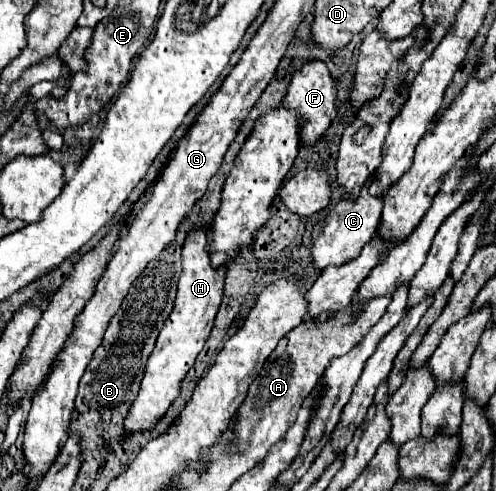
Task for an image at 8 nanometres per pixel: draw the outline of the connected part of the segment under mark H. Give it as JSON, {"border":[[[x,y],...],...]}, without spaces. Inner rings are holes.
{"border":[[[193,227],[187,231],[181,257],[183,257],[183,271],[179,277],[177,299],[175,299],[175,305],[173,305],[173,311],[167,323],[163,325],[157,337],[157,345],[147,361],[147,369],[145,369],[145,377],[139,387],[139,395],[133,401],[125,417],[127,431],[151,429],[157,423],[157,419],[163,417],[167,407],[179,397],[181,379],[193,367],[199,351],[203,349],[205,339],[211,333],[217,309],[221,305],[227,267],[219,267],[219,269],[211,267],[211,261],[209,261],[211,257],[207,255],[207,229],[205,227]]]}

